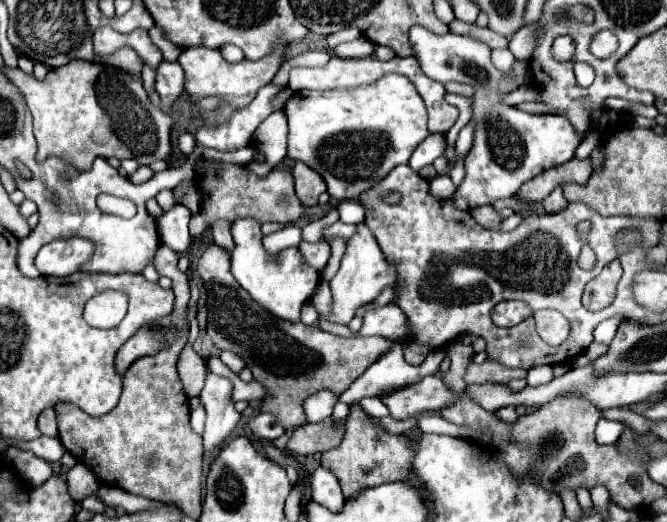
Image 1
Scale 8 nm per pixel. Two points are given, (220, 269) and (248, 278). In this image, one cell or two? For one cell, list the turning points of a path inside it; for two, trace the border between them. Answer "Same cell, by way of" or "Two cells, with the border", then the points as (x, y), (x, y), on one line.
Two cells, with the border (230, 252), (231, 272), (235, 280), (263, 309), (267, 309), (267, 312), (273, 313), (279, 319), (284, 320)

